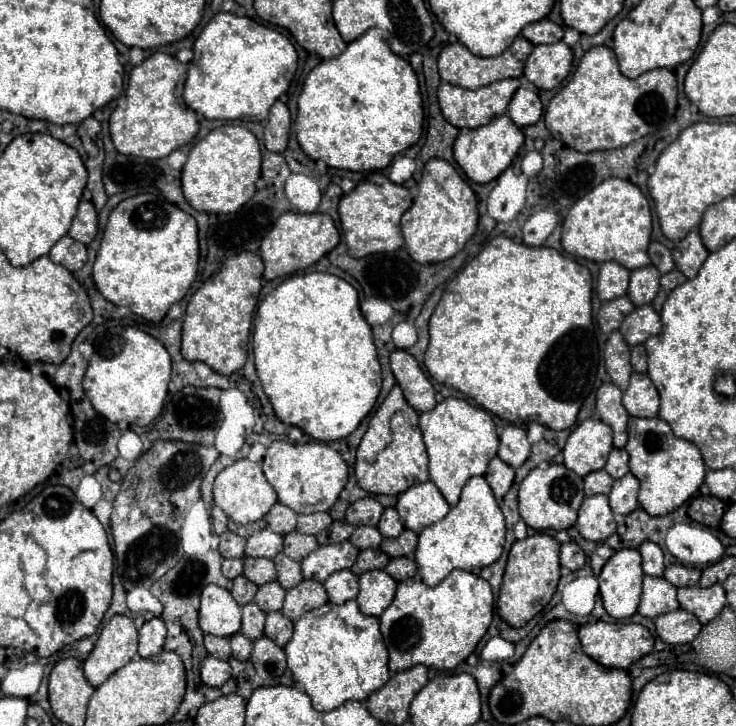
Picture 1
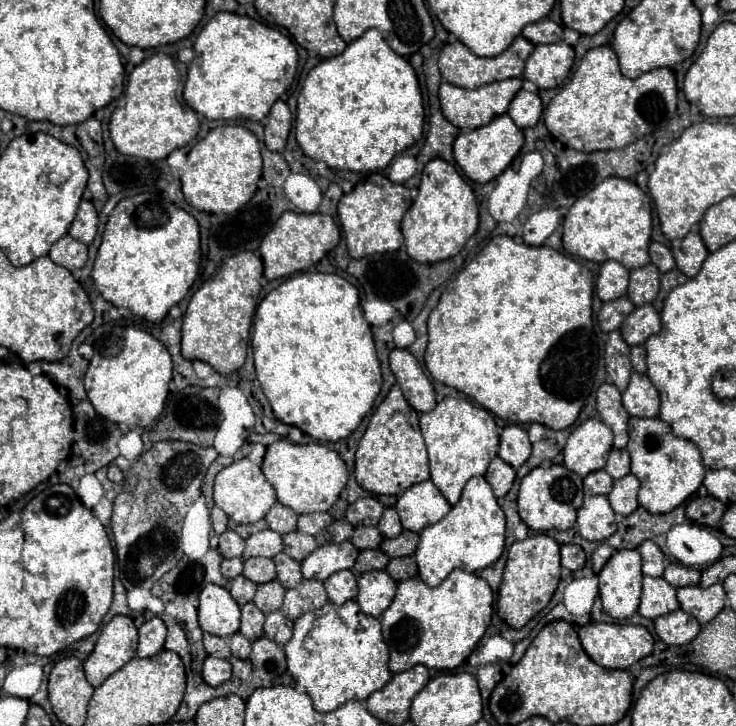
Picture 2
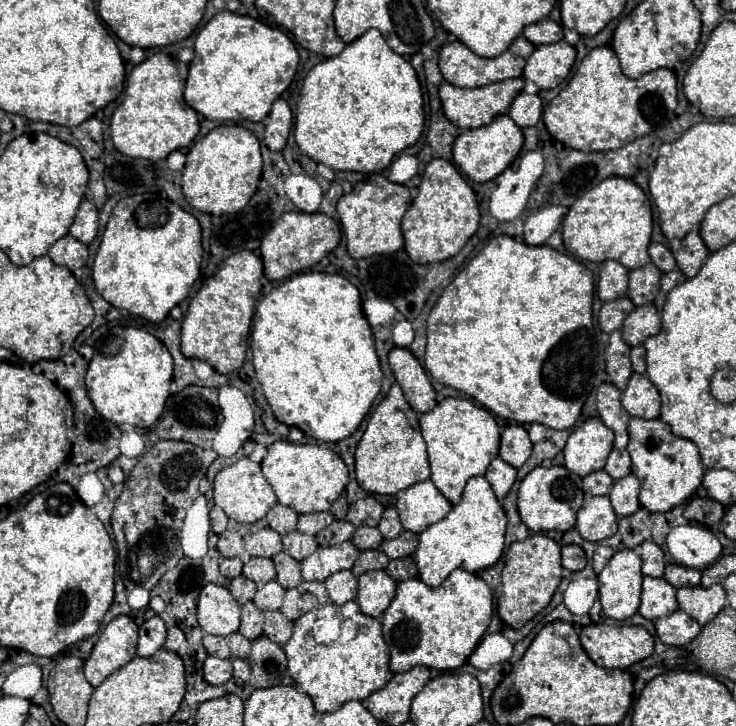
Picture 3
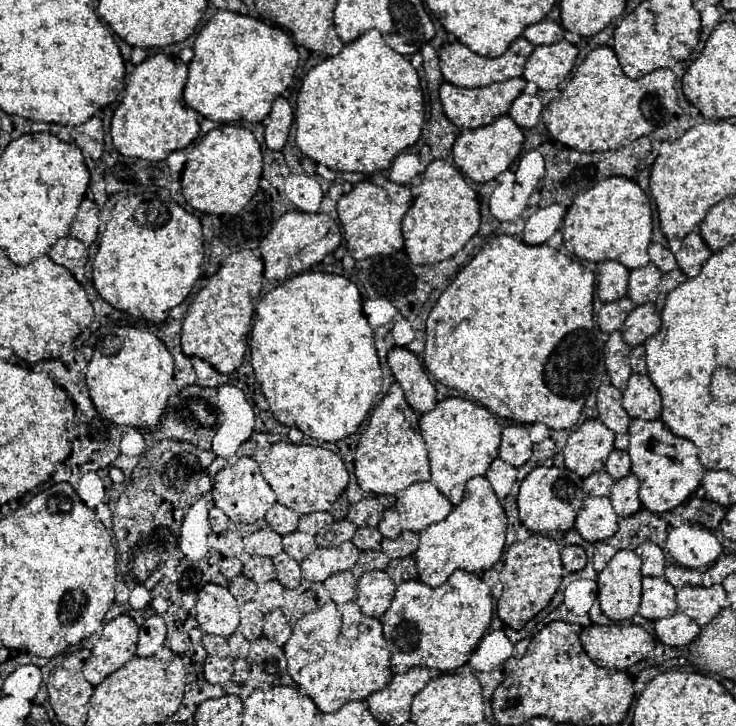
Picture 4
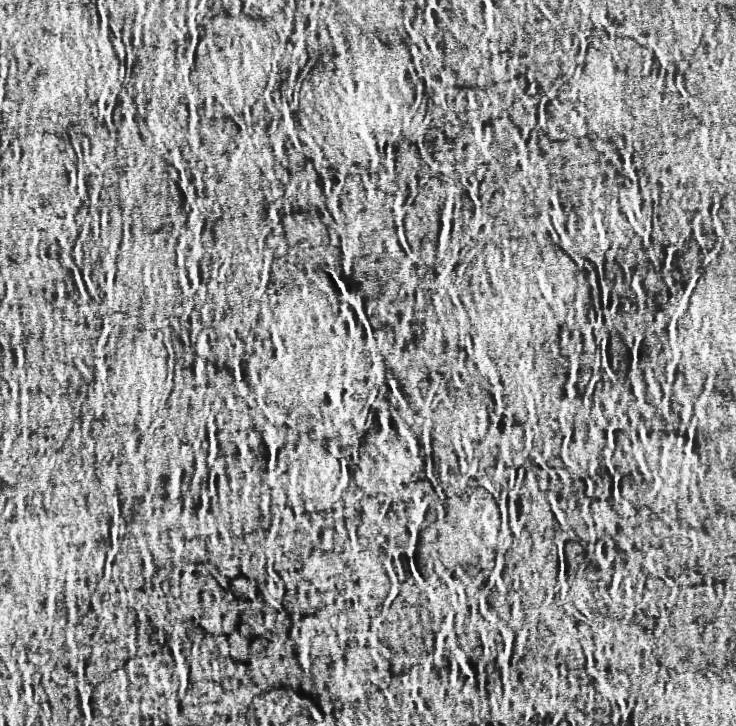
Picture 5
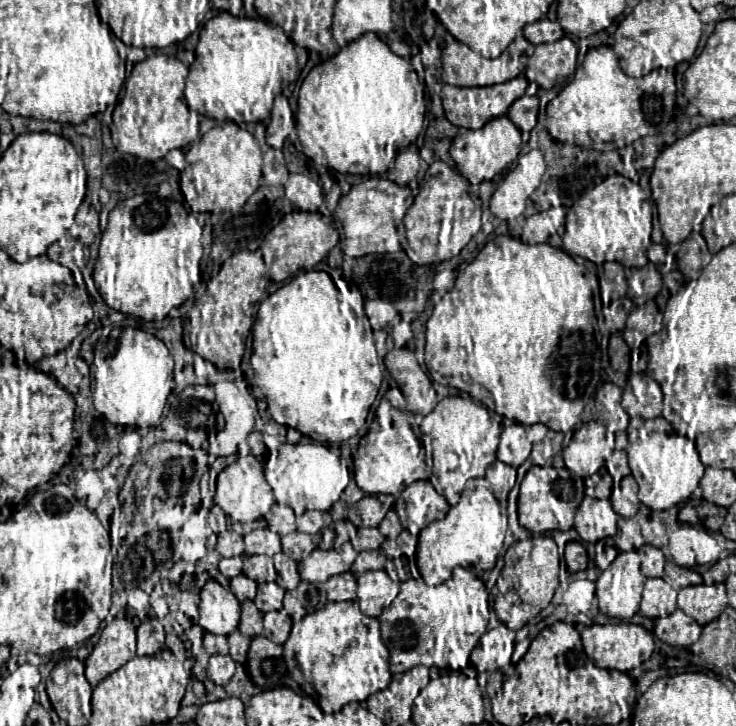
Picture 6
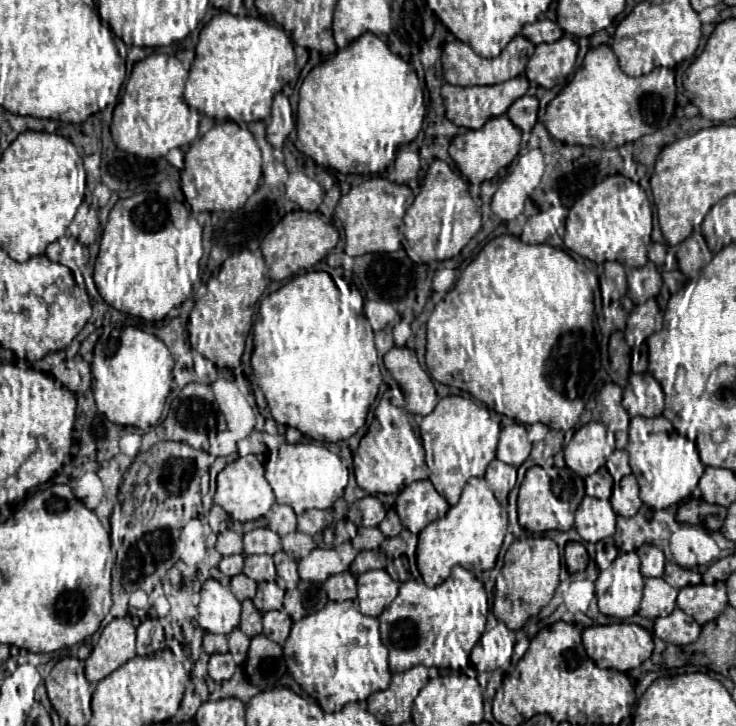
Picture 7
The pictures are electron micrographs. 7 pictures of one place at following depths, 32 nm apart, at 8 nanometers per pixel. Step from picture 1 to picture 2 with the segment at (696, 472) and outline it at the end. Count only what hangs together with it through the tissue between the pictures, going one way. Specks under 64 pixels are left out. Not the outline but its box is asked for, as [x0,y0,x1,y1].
[626,416,706,514]

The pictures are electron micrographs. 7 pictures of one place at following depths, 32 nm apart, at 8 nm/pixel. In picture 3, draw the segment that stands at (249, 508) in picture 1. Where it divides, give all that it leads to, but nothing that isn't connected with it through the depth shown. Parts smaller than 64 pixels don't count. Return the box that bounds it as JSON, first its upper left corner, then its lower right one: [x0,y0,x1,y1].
[214,456,276,524]

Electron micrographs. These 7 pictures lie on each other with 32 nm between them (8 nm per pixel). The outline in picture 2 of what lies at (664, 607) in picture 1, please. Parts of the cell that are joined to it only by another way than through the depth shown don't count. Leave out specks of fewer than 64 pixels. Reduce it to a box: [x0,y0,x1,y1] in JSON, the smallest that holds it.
[638,576,680,618]

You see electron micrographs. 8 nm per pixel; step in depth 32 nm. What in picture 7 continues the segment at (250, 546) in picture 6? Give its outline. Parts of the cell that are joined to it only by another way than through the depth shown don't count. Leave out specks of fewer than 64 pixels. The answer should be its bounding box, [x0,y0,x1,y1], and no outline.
[244,528,280,554]

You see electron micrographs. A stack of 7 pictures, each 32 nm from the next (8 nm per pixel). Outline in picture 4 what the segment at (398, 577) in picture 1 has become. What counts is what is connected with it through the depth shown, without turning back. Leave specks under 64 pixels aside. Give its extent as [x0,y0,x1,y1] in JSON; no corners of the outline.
[390,556,418,580]

